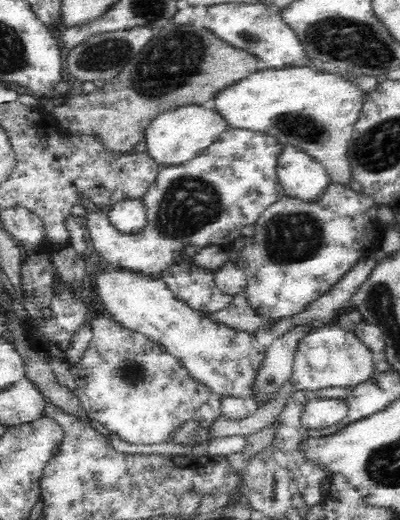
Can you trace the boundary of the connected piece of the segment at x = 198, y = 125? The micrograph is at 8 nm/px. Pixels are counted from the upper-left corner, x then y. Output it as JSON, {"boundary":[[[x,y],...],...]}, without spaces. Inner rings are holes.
{"boundary":[[[212,103],[178,104],[156,114],[146,131],[146,145],[158,165],[182,163],[210,147],[230,128],[226,116]]]}

